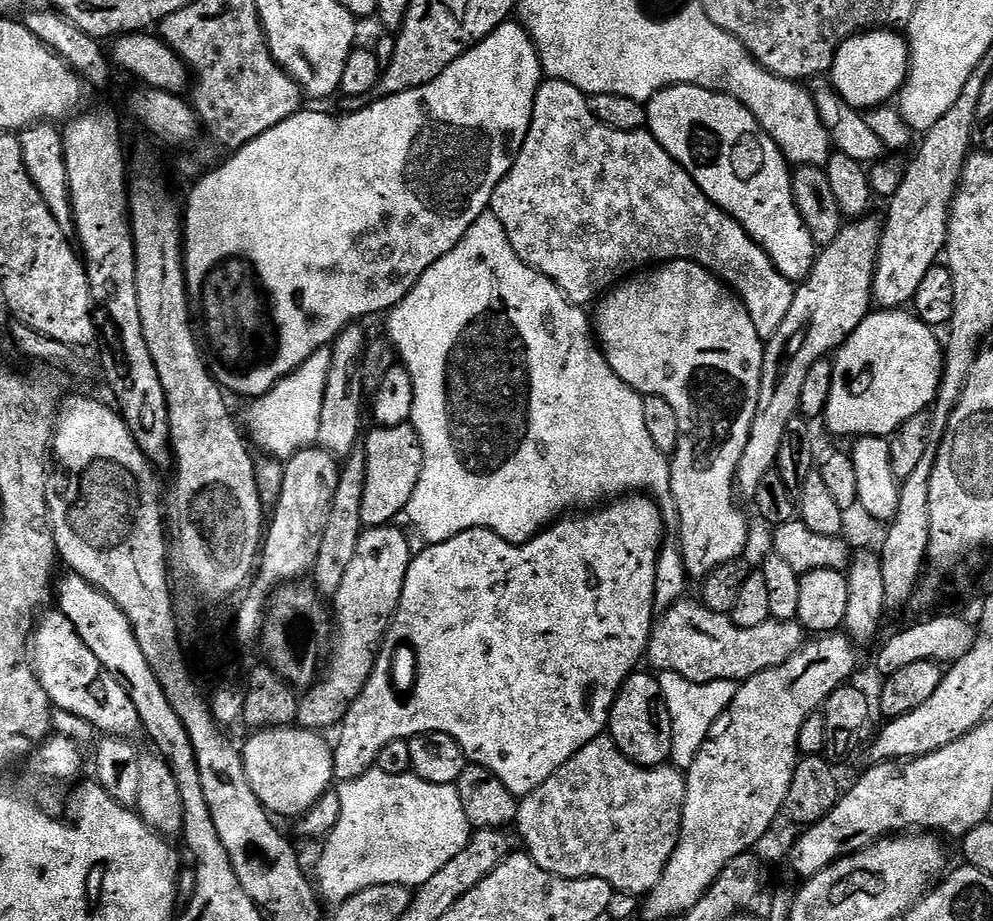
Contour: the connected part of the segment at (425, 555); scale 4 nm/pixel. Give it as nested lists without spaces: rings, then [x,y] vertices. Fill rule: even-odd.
[[[625,494],[595,510],[561,518],[549,524],[543,532],[539,532],[524,544],[511,544],[510,541],[503,540],[497,532],[491,532],[488,528],[475,528],[466,530],[441,544],[428,544],[421,552],[419,549],[413,555],[408,567],[406,582],[402,586],[400,605],[392,620],[393,629],[409,632],[413,640],[422,644],[422,654],[418,657],[418,670],[422,674],[419,692],[416,692],[416,700],[412,700],[408,708],[396,704],[396,700],[392,700],[392,692],[388,692],[386,658],[383,654],[376,657],[376,665],[362,694],[358,694],[358,698],[344,715],[343,724],[339,725],[340,737],[334,740],[332,754],[336,771],[335,779],[343,782],[358,779],[366,774],[377,763],[376,755],[395,740],[407,742],[414,736],[441,732],[454,738],[454,742],[458,742],[458,746],[471,763],[498,774],[498,778],[502,778],[510,794],[523,798],[538,790],[538,786],[542,786],[542,782],[546,782],[546,778],[550,778],[550,774],[557,772],[567,760],[574,758],[574,754],[578,754],[582,746],[586,746],[594,738],[605,735],[616,695],[620,692],[621,686],[627,682],[628,677],[637,671],[639,664],[636,663],[645,659],[648,640],[652,636],[654,627],[652,607],[656,604],[660,549],[666,540],[664,531],[666,531],[664,513],[660,511],[659,503],[653,497],[647,494]]]

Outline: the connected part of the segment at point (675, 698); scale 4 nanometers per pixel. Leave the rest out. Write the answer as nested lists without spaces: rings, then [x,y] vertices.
[[[661,672],[658,679],[672,723],[671,763],[681,770],[687,770],[696,761],[700,748],[713,735],[712,727],[719,720],[721,723],[722,717],[731,708],[738,684],[734,680],[715,680],[699,684],[673,672]]]

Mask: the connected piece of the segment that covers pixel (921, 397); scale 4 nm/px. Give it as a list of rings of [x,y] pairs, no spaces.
[[[885,308],[873,310],[861,322],[858,330],[850,334],[850,338],[835,353],[832,369],[834,370],[834,386],[830,390],[830,402],[822,417],[825,424],[836,436],[882,436],[891,437],[892,433],[906,422],[906,418],[914,418],[914,414],[927,412],[936,402],[938,386],[944,373],[944,348],[942,340],[926,322],[908,310]]]

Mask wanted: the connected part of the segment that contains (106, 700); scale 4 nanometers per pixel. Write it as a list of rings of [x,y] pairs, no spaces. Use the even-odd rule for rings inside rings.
[[[46,612],[34,624],[30,637],[30,648],[34,655],[30,663],[49,700],[59,711],[61,708],[62,711],[85,720],[104,736],[135,737],[135,732],[139,733],[142,725],[138,710],[134,710],[134,702],[130,702],[130,694],[124,689],[123,682],[116,679],[113,672],[105,670],[98,658],[94,658],[94,650],[82,642],[74,622],[70,622],[64,612]]]

